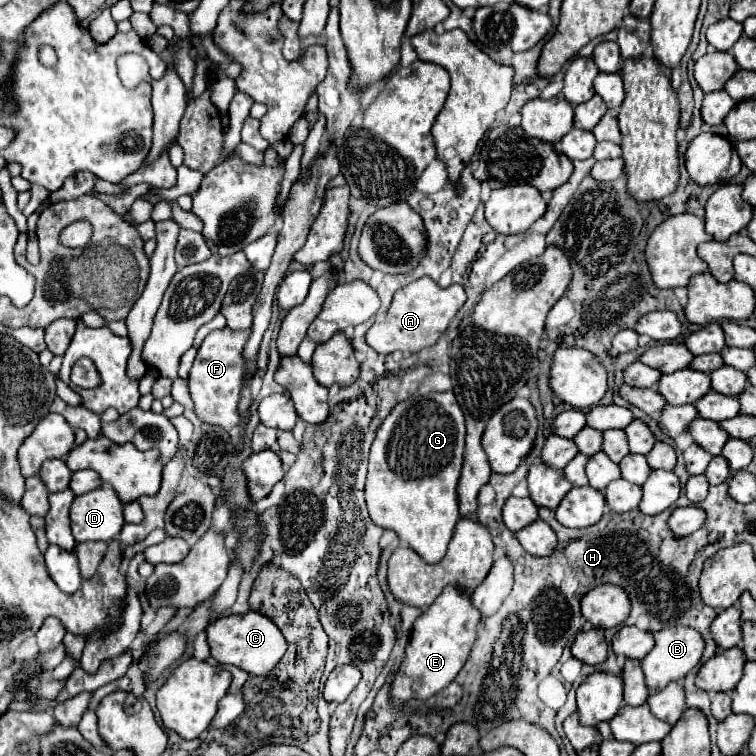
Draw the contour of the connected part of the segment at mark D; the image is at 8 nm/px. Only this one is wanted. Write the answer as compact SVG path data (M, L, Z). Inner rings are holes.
M100 486L92 492L74 496L70 508L74 540L114 540L124 526L122 508L122 502L110 486Z

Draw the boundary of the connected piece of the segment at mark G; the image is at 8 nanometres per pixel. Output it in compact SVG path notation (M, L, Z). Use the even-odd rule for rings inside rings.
M452 390L430 392L426 396L412 396L400 402L378 428L372 442L368 478L366 478L366 504L374 524L394 530L400 540L408 542L428 564L436 564L444 558L448 542L454 534L454 526L460 520L458 512L458 478L464 452L464 414L456 402Z

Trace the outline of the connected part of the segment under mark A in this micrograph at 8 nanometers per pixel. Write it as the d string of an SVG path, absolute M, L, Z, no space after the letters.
M420 278L400 288L394 294L392 304L386 312L386 320L372 324L372 328L366 332L366 342L378 354L392 354L396 350L420 352L422 348L432 346L442 336L448 322L454 318L454 314L462 308L464 302L466 302L466 292L460 284L452 284L450 288L440 288L434 280Z

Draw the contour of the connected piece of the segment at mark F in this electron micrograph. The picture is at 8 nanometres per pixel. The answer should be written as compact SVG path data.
M230 328L210 332L200 350L198 356L192 364L190 376L188 376L188 386L190 386L190 396L194 400L194 412L198 414L200 420L208 424L222 426L224 430L234 428L240 422L238 414L238 400L240 400L240 384L244 376L244 358L242 358L242 348L250 336L250 330L234 332Z

